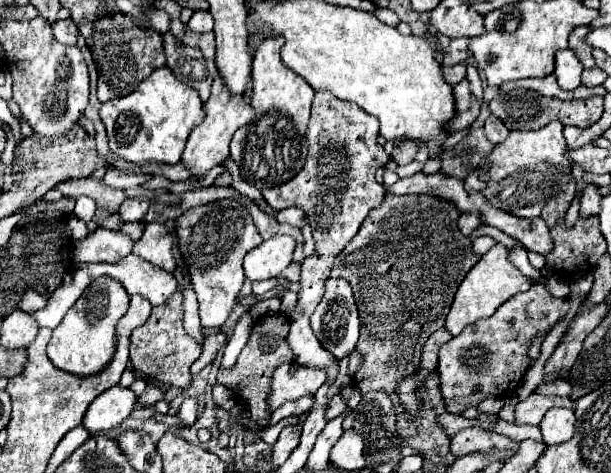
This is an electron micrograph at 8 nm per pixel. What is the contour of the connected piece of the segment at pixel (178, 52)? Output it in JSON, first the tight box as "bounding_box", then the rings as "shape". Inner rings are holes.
{"bounding_box":[164,32,216,102],"shape":[[[170,32],[164,34],[164,52],[166,52],[166,66],[174,72],[174,76],[186,82],[188,86],[196,88],[202,100],[206,102],[216,72],[214,60],[204,58],[200,48],[190,48],[180,42],[170,44]]]}

